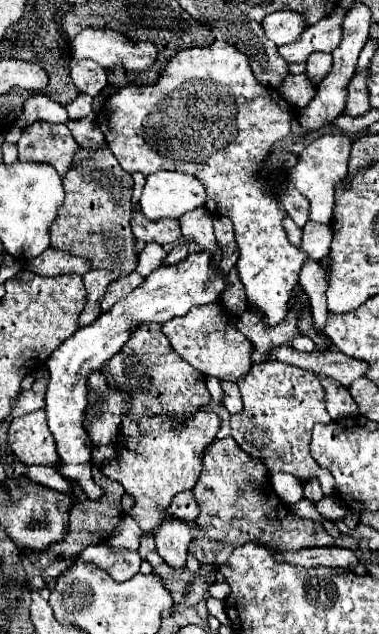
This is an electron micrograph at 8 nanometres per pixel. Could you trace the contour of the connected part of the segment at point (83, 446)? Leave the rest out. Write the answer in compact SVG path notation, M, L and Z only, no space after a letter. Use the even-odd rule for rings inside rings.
M192 253L184 261L172 267L158 267L152 271L146 281L136 287L128 297L118 301L110 311L102 313L94 325L78 329L66 343L62 343L48 359L50 383L46 391L46 415L48 427L54 435L58 455L62 459L60 473L76 481L88 497L98 499L102 489L94 483L90 467L90 437L82 427L82 413L86 409L86 379L90 371L100 369L104 361L108 361L128 339L128 329L134 329L142 323L164 323L178 315L186 315L196 305L214 303L220 293L226 289L226 279L218 273L218 269L210 269L210 255L208 253Z

